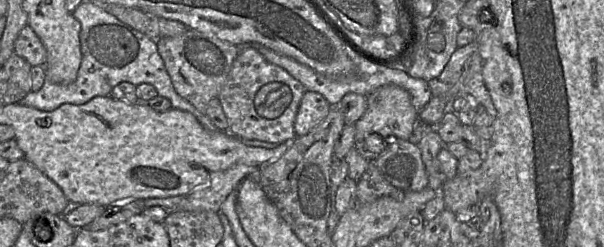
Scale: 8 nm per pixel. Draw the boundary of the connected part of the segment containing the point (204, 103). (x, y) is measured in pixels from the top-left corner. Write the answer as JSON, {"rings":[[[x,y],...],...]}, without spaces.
{"rings":[[[190,28],[177,36],[159,37],[157,39],[157,49],[164,61],[175,91],[201,113],[205,113],[209,102],[218,97],[239,51],[239,47],[229,42]]]}

